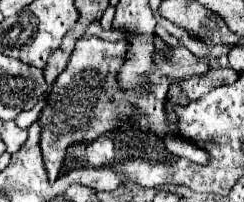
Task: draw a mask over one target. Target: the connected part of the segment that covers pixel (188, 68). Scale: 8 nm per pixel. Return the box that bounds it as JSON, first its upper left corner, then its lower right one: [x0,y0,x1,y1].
[38,21,208,183]

